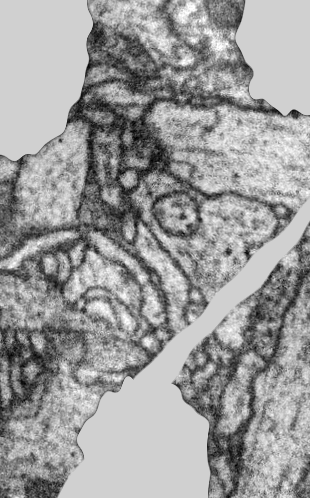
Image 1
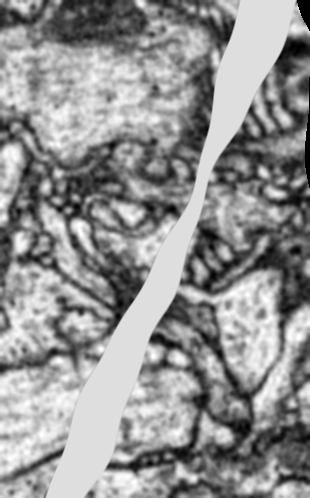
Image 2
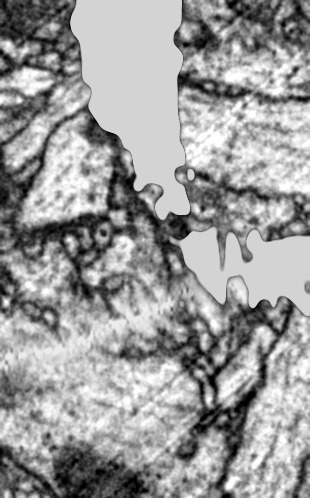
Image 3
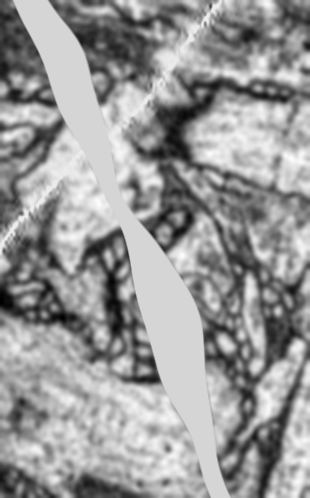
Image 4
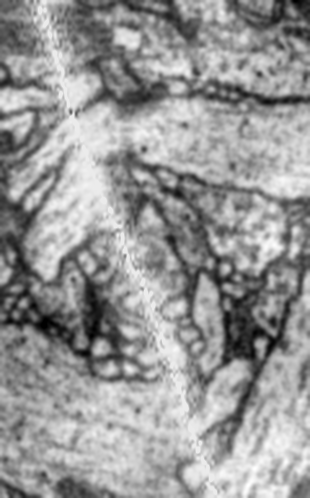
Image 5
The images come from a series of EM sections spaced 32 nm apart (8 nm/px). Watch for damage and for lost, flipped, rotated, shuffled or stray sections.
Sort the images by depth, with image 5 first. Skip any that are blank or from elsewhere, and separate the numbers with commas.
5, 4, 3, 2, 1

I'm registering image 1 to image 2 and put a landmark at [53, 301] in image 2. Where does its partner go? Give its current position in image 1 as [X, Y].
[195, 248]

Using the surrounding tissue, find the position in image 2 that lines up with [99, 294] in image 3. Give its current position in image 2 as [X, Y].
[158, 208]

